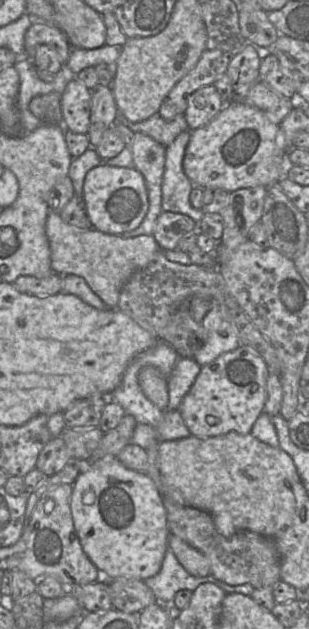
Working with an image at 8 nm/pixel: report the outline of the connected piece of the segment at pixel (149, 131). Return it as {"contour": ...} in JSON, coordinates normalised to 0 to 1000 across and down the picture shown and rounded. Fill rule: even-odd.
{"contour":[[[382,178],[379,192],[424,205],[434,211],[472,213],[540,235],[592,208],[612,205],[595,181],[576,181],[553,191],[528,189],[511,178],[479,189],[430,196]]]}

